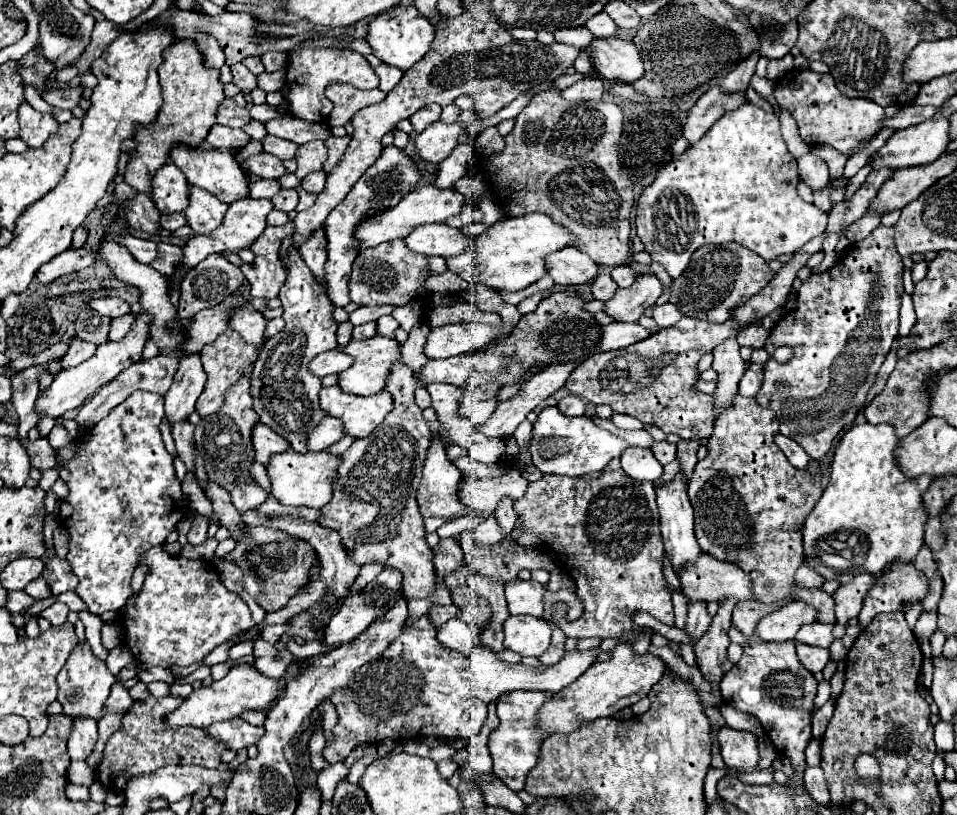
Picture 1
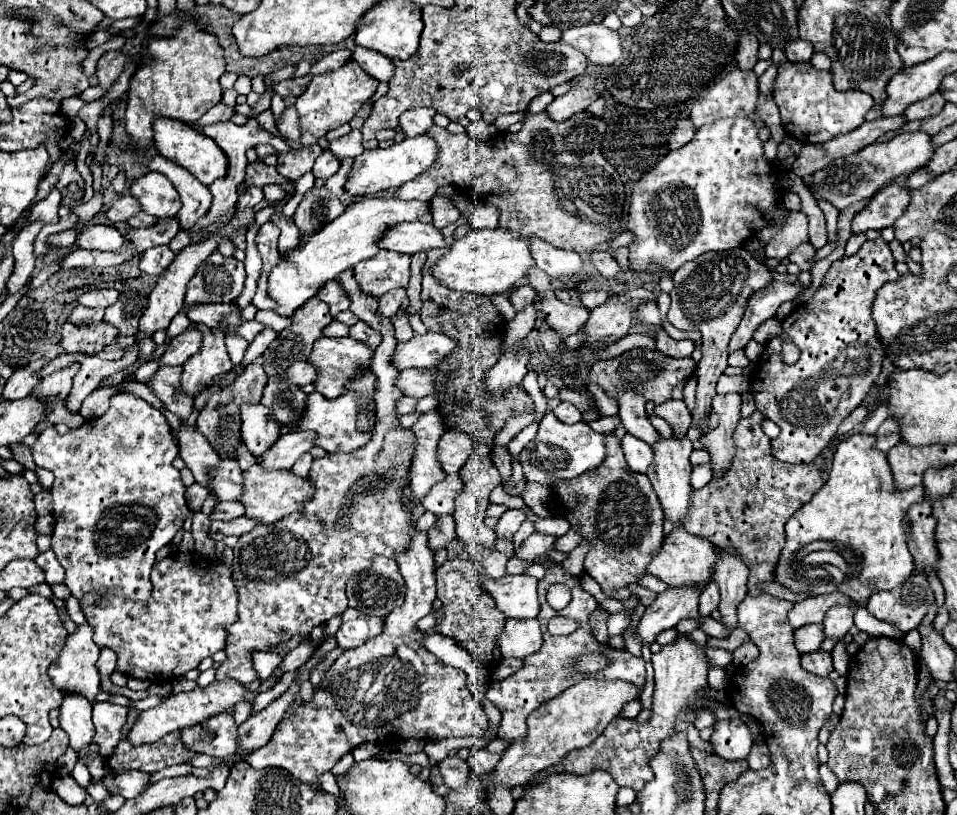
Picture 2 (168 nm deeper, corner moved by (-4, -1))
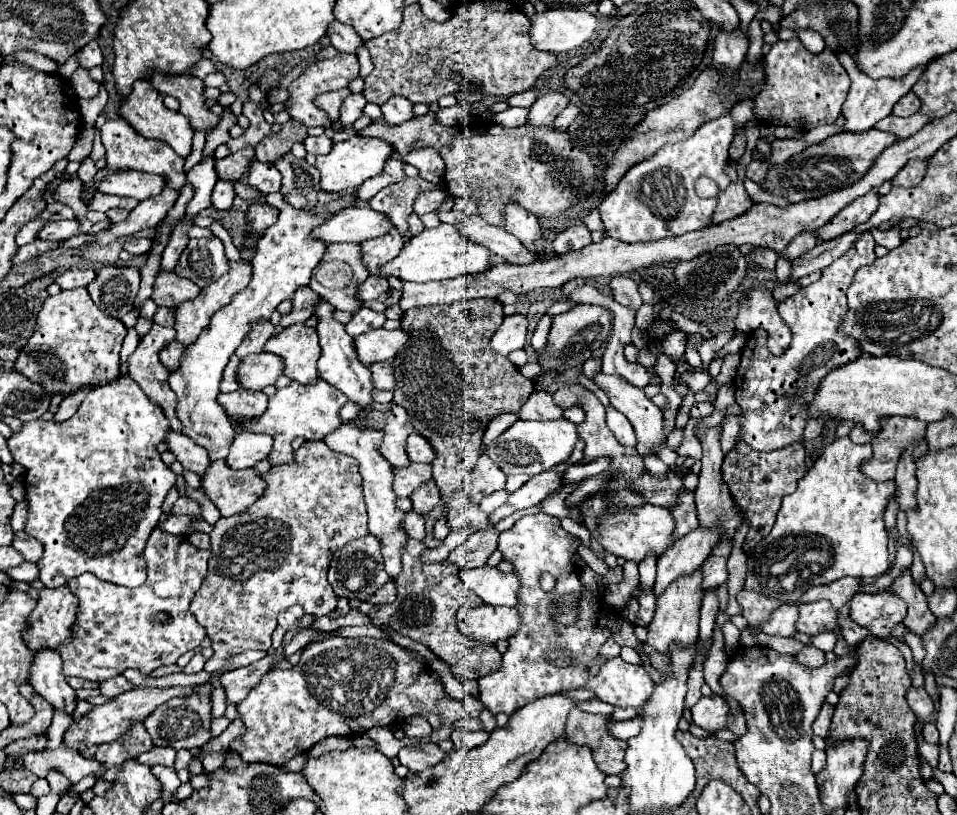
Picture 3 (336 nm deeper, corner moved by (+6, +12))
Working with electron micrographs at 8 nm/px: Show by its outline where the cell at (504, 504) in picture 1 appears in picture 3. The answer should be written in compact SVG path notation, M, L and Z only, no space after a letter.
M501 414L499 418L491 420L487 430L485 430L485 436L483 436L483 444L491 444L497 436L501 436L515 420L519 420L515 414Z

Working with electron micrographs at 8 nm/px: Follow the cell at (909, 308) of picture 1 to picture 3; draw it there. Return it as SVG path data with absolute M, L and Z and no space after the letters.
M898 225L896 227L892 227L891 230L883 232L878 228L872 228L870 232L872 233L875 242L878 245L886 247L888 250L897 248L897 246L902 242L900 236L901 229Z

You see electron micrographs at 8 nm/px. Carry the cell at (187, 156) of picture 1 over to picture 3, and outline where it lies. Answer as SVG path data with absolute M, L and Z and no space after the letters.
M147 80L135 82L131 94L121 100L119 116L123 116L137 130L137 134L141 134L143 138L163 140L183 158L187 158L191 154L191 138L193 138L191 124L187 122L187 118L183 118L183 114L165 108L165 104L161 100L161 94L151 86L151 82L147 82Z

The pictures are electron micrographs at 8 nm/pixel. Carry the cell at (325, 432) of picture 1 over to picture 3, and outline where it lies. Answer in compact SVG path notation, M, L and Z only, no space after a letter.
M239 432L235 436L235 442L231 444L231 450L225 462L233 470L251 468L271 452L271 444L273 444L273 438L269 434Z

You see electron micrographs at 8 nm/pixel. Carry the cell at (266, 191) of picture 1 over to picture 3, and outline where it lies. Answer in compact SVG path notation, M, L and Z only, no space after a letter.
M219 180L215 184L215 190L211 194L211 206L217 210L229 210L231 202L235 198L235 190L233 190L233 182L227 180Z

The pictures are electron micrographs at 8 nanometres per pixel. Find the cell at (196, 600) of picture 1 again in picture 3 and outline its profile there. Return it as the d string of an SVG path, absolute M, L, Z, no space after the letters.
M155 528L145 546L145 556L149 576L139 588L101 582L93 574L81 574L69 582L71 592L79 600L79 614L75 638L59 650L65 676L105 682L127 668L151 674L159 666L175 664L181 654L195 650L207 636L189 612L189 604L207 574L211 552L195 550L185 536L173 536Z

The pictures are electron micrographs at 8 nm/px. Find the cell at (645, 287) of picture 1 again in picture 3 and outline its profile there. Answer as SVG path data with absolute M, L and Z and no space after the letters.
M577 304L569 312L555 316L553 324L551 324L551 332L549 332L549 342L543 350L537 352L537 356L539 356L537 362L543 368L543 372L533 378L535 390L549 392L551 384L555 382L555 378L559 374L583 364L591 356L601 356L609 344L609 334L611 334L611 314L609 314L609 310L605 310L601 306Z

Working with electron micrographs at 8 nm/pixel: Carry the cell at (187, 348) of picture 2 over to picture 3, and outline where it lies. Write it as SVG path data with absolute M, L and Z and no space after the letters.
M153 324L151 330L141 338L137 350L129 356L129 360L127 360L127 364L129 364L127 376L129 376L131 380L135 380L135 382L143 388L143 392L145 392L155 404L159 404L159 406L163 408L165 416L167 416L169 422L171 422L171 428L173 428L175 432L181 432L181 422L175 418L175 400L177 400L177 396L175 396L175 392L173 392L173 390L169 388L169 384L167 384L169 370L167 370L165 366L161 366L161 362L159 362L159 350L161 350L163 346L167 346L169 342L173 342L173 340L175 340L175 328L167 328L167 326Z

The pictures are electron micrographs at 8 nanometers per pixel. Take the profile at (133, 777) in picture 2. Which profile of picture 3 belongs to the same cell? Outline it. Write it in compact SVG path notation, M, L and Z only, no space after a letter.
M65 746L29 752L23 756L23 766L31 770L37 778L45 778L51 770L59 770L73 784L77 784L83 776L89 776L89 774L93 774L99 780L101 774L105 772L105 768L95 758L87 760L79 752L69 750Z

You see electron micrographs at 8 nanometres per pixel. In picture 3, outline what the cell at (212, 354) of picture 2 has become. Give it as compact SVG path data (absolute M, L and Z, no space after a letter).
M241 258L241 260L237 260L237 262L229 262L229 272L227 272L227 274L223 274L223 276L217 278L217 280L213 280L213 282L211 282L209 286L205 286L191 302L183 302L183 306L177 308L177 312L175 312L177 342L181 342L181 344L185 344L185 346L193 344L195 338L209 326L211 316L213 316L219 308L227 306L237 292L245 290L249 280L251 280L251 264L249 264L249 260Z

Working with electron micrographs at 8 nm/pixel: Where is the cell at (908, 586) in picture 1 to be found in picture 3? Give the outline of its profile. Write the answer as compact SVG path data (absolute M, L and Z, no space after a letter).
M883 590L879 594L859 592L851 598L849 608L851 620L879 638L889 636L891 628L903 622L905 614L907 614L905 602L897 598L891 590Z

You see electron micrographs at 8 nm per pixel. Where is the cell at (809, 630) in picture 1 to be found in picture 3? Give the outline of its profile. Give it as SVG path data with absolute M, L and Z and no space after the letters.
M795 604L779 606L779 610L775 610L767 622L763 622L761 626L749 626L749 632L751 634L763 632L769 636L793 636L797 618L799 618L799 612Z

